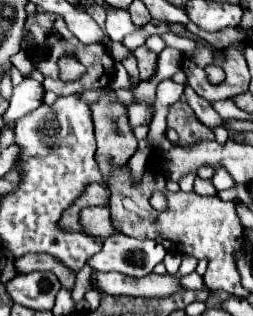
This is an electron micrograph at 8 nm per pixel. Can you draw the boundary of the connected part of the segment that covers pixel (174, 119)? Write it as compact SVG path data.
M182 100L174 104L174 108L170 108L168 126L178 132L180 142L184 144L192 144L200 140L214 140L214 132L206 128L202 122L198 122L194 112L190 112L190 106Z

